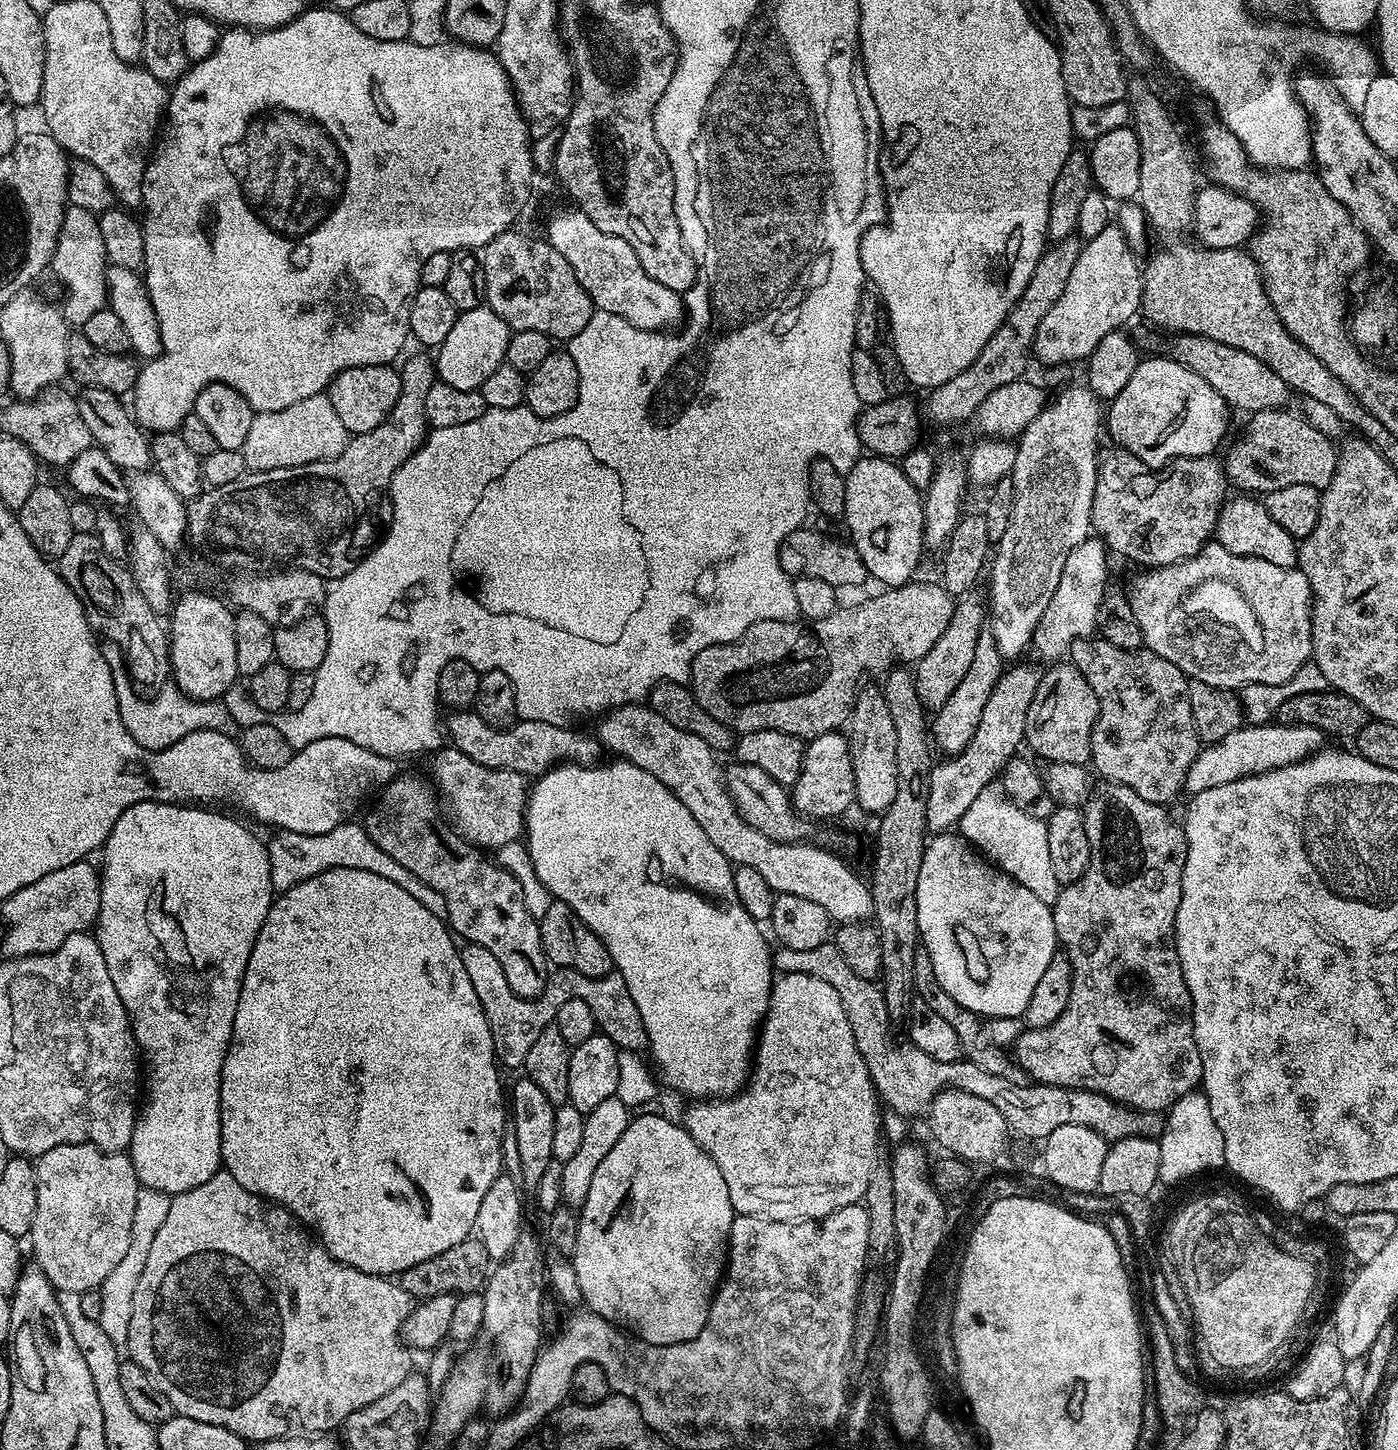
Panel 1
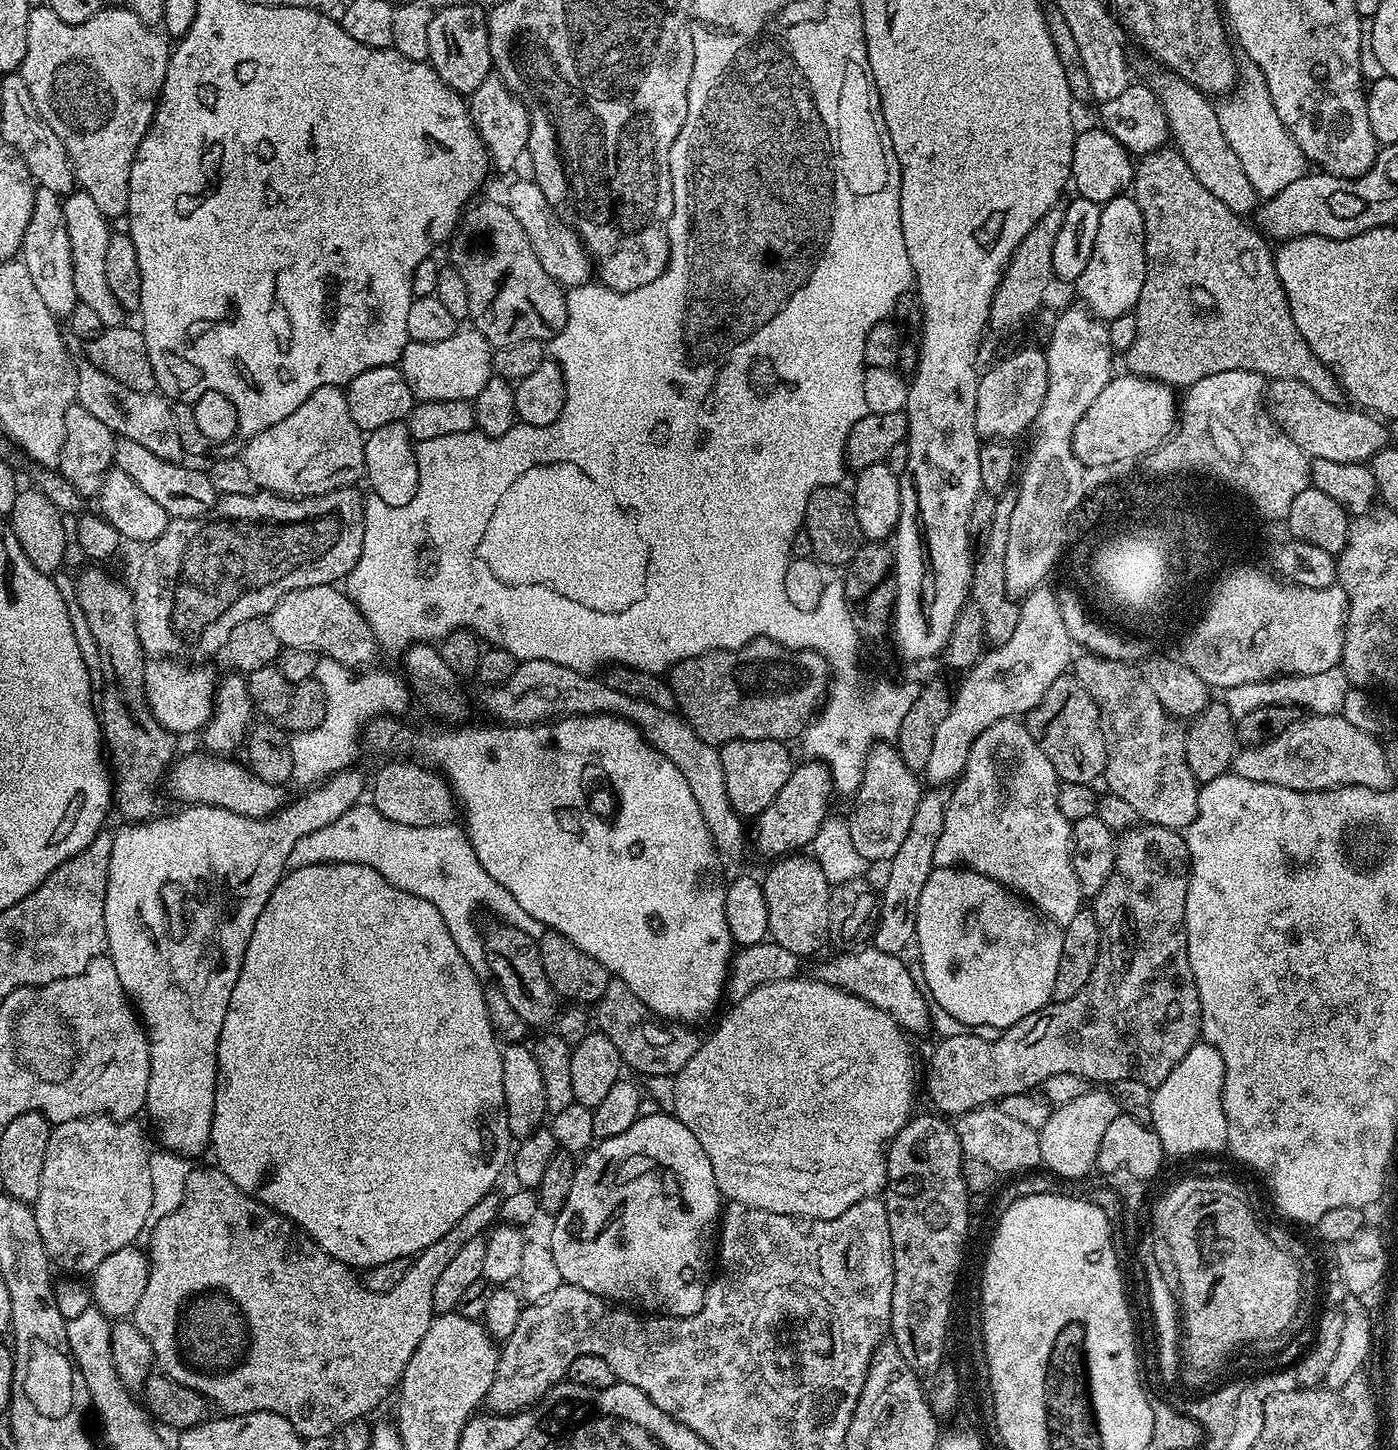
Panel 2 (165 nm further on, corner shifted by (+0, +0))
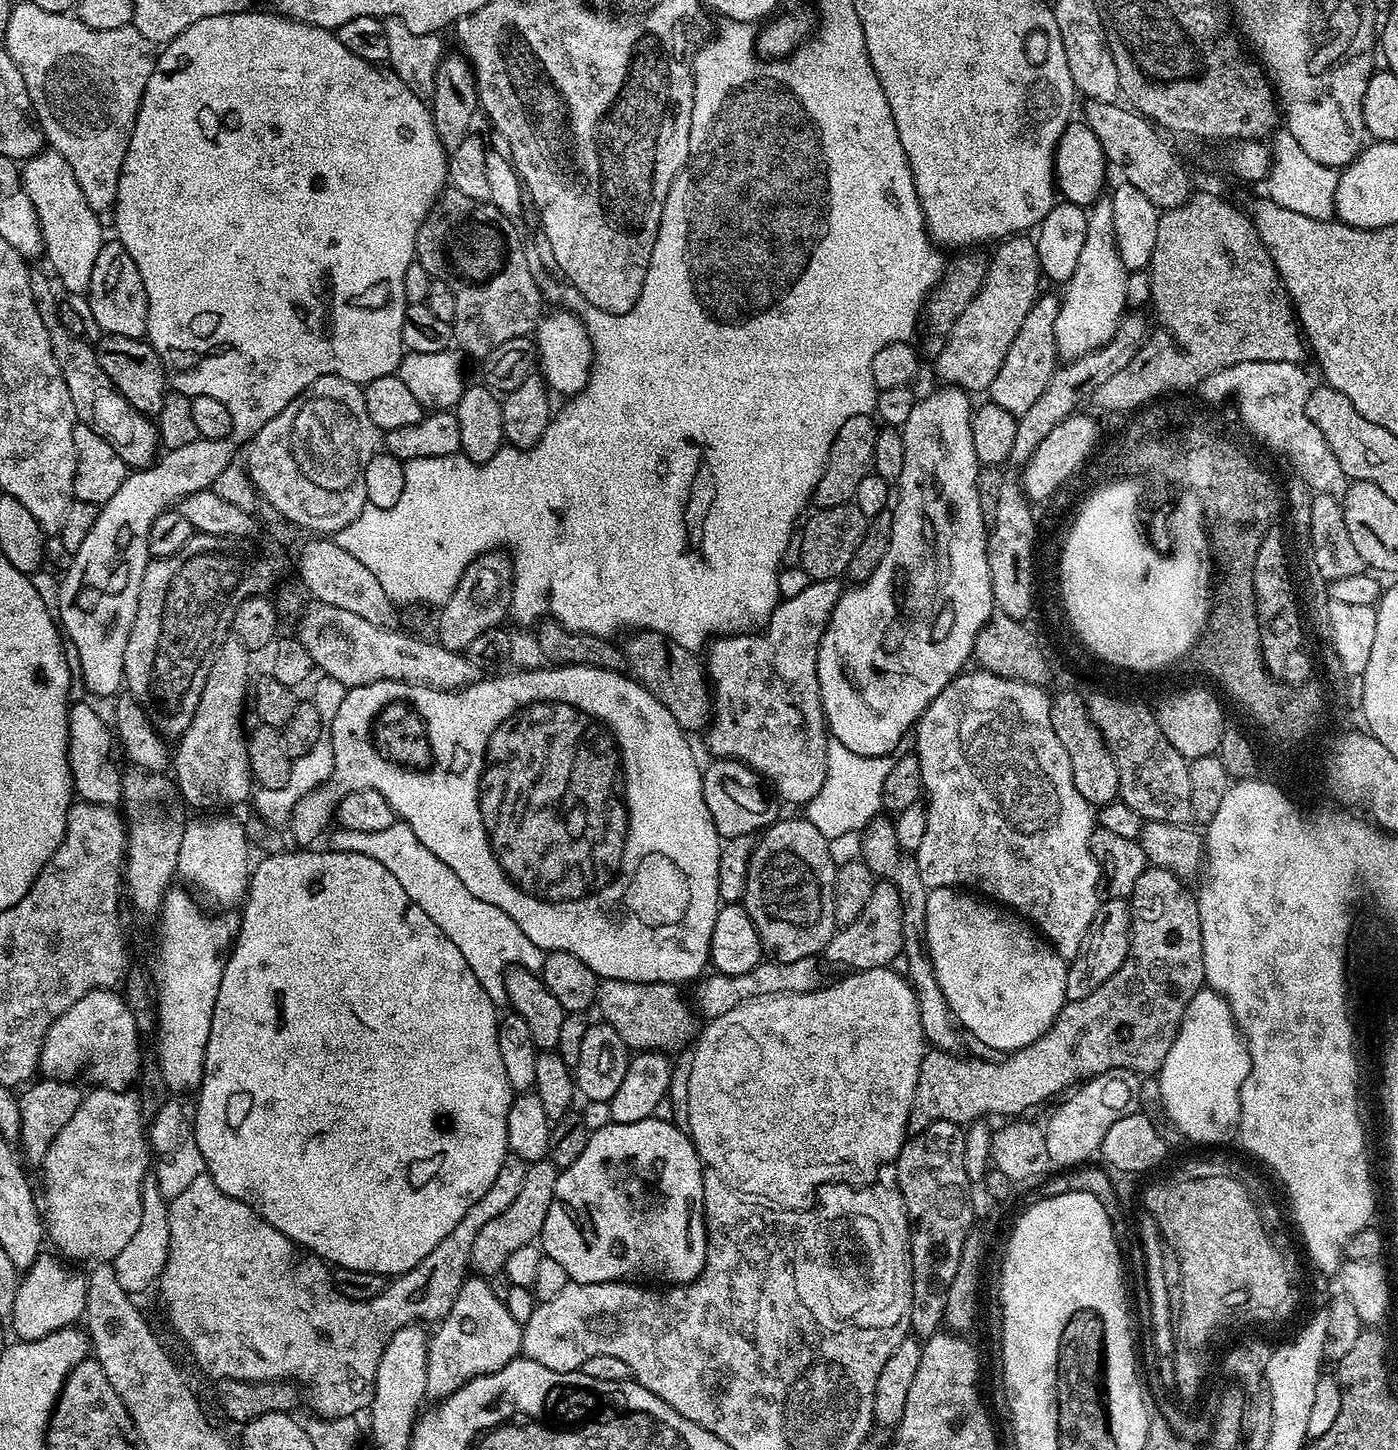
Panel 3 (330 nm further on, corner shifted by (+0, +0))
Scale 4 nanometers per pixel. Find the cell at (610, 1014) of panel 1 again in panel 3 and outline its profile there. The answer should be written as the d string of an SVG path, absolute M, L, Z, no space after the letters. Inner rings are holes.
M600 980L598 1009L603 1023L618 1030L618 1038L629 1050L658 1052L668 1048L680 1048L691 1041L698 1032L697 1013L693 1005L684 1001L679 987L674 984L647 984L625 980Z

